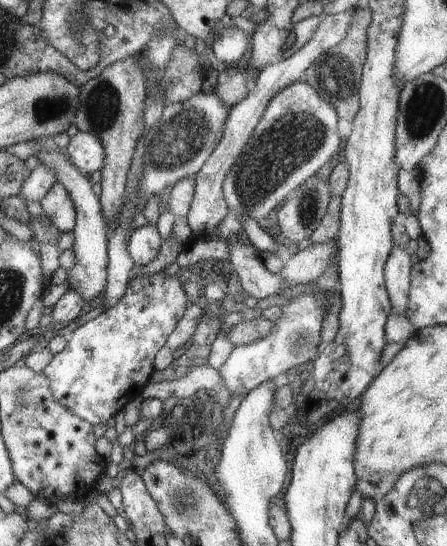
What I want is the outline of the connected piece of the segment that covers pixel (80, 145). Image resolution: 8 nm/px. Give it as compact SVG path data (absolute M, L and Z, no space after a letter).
M78 131L70 137L65 151L83 173L92 174L96 170L103 170L105 146L93 132Z

